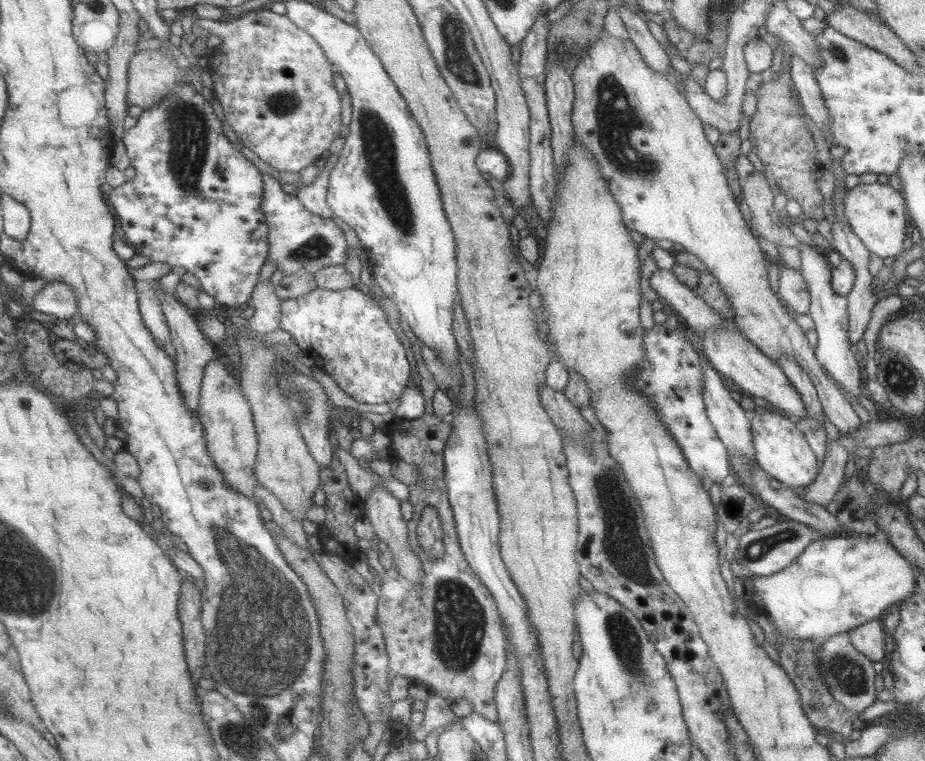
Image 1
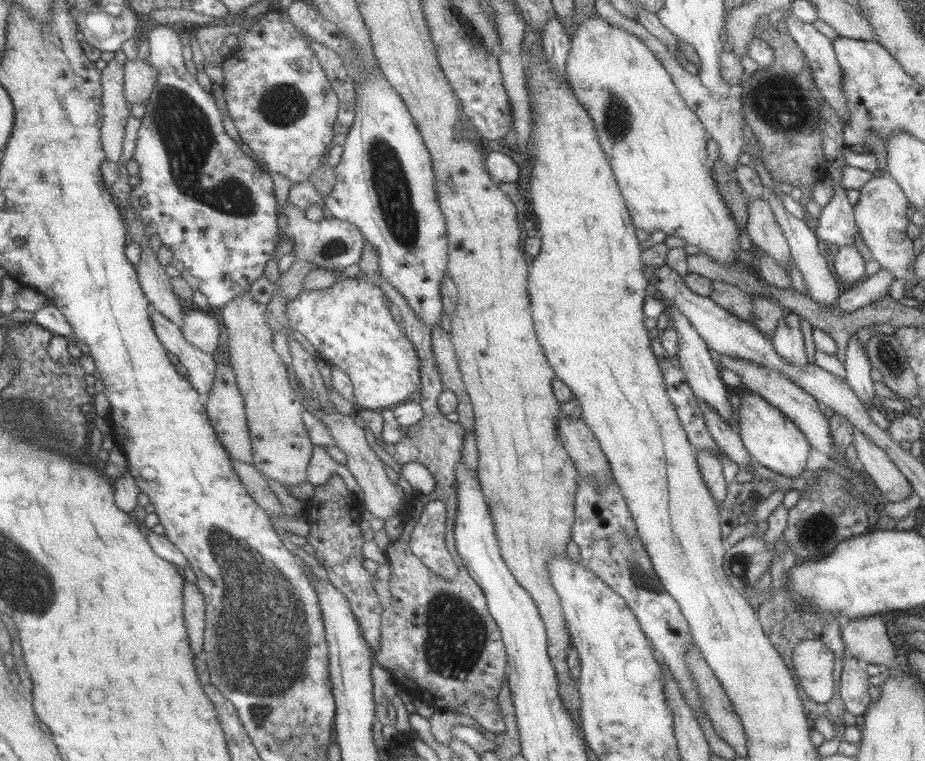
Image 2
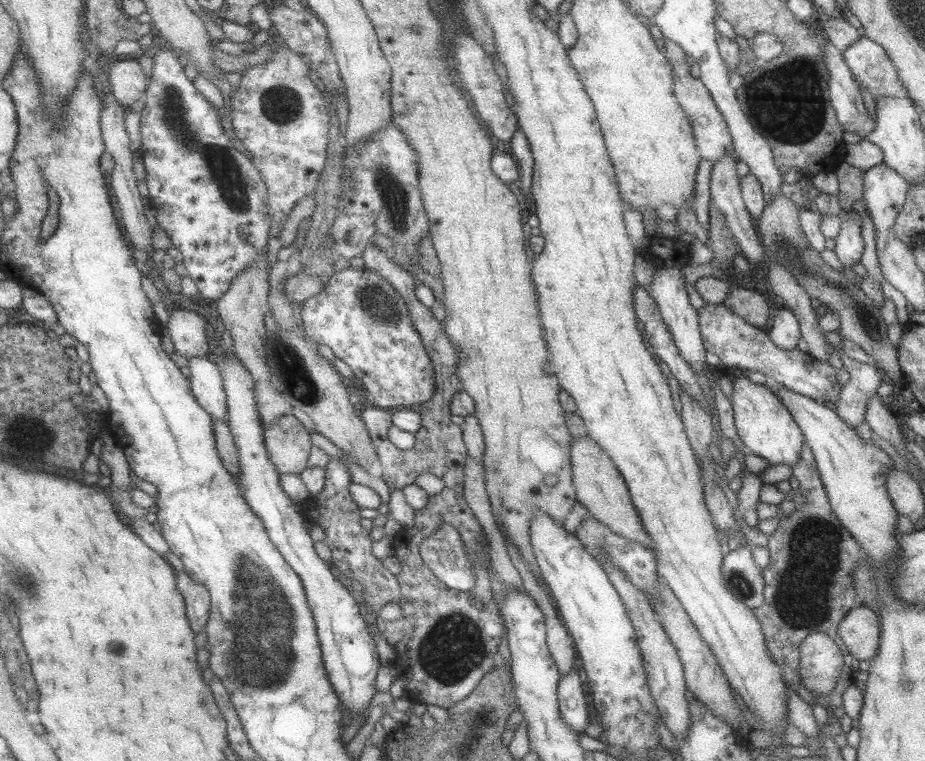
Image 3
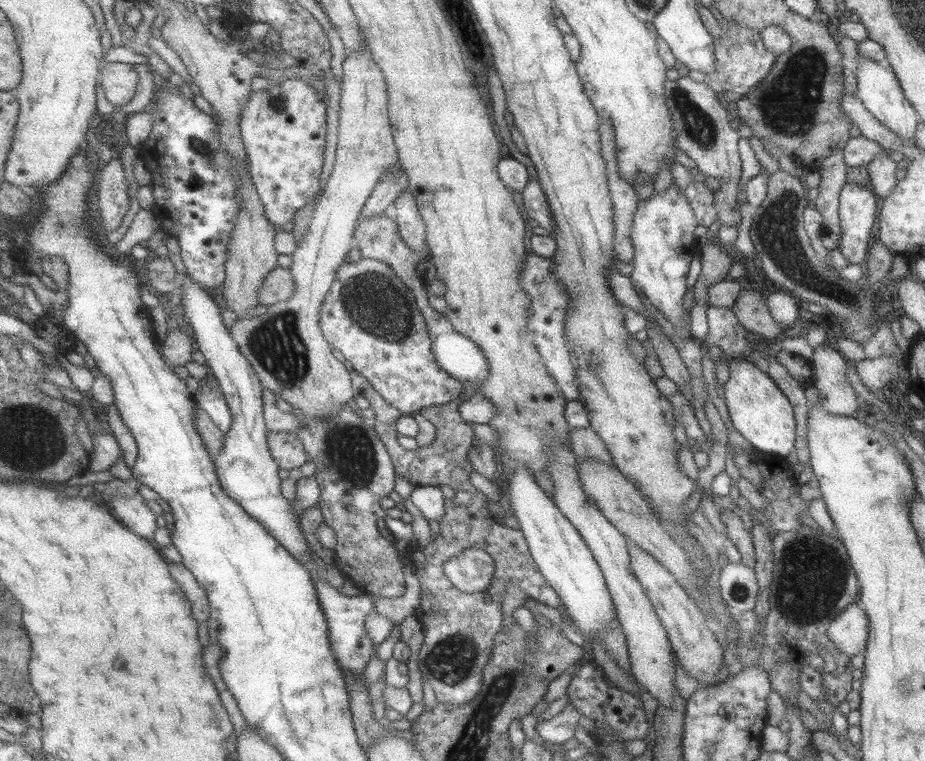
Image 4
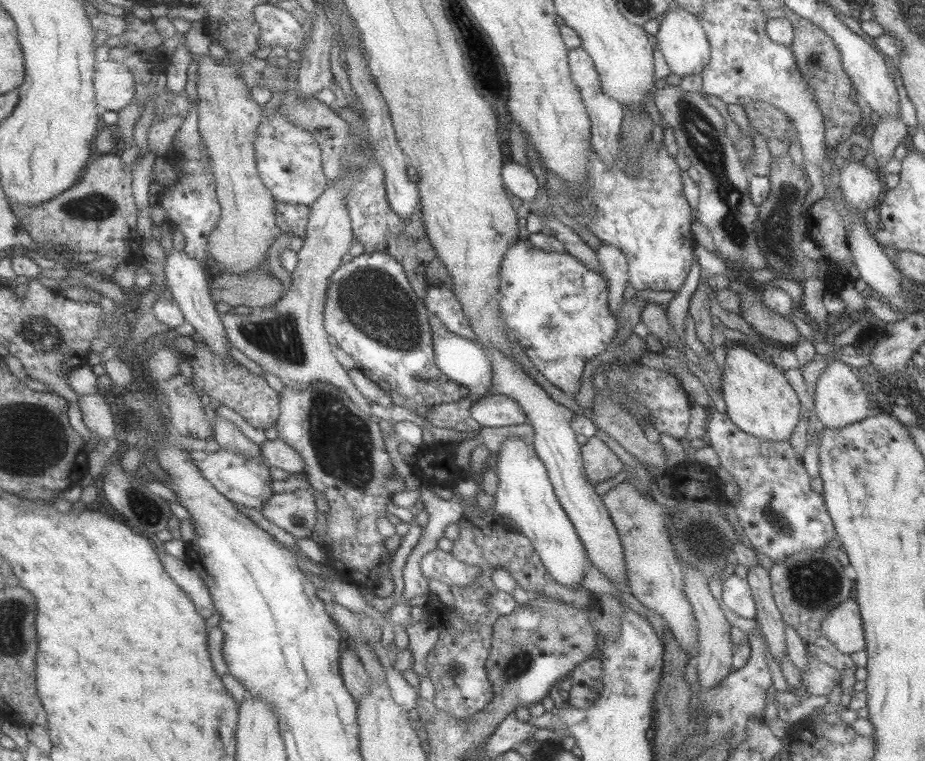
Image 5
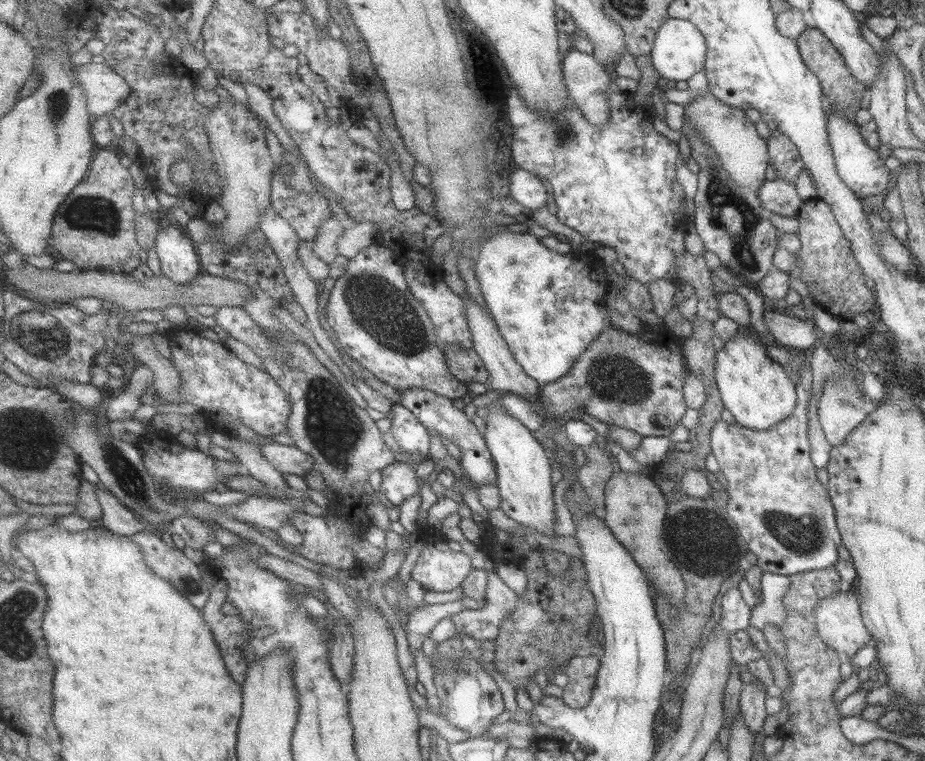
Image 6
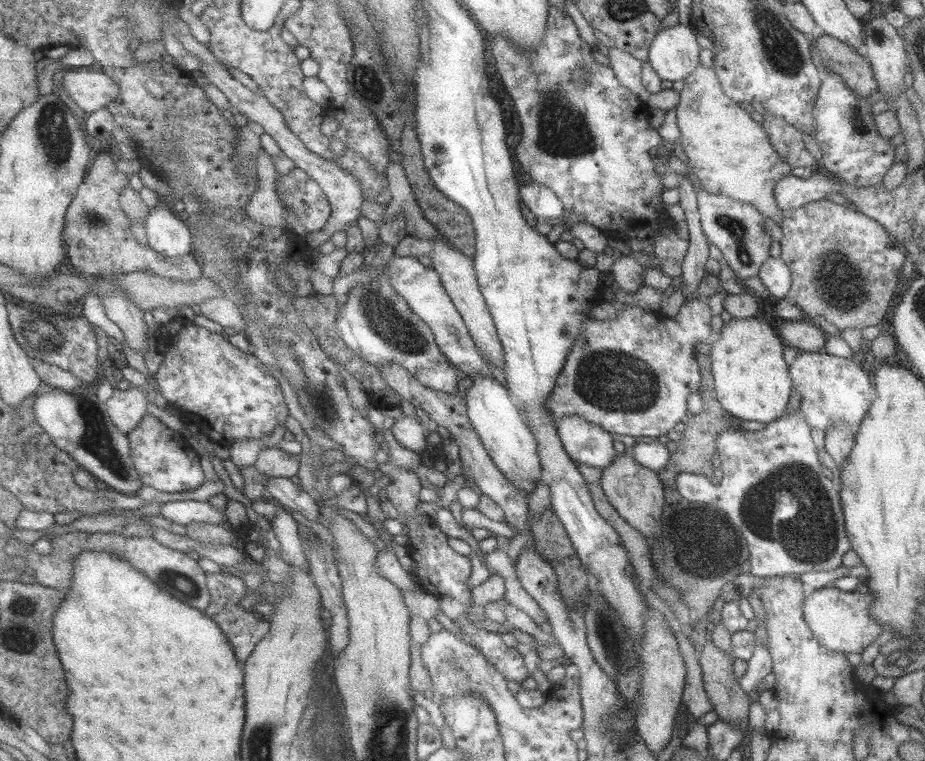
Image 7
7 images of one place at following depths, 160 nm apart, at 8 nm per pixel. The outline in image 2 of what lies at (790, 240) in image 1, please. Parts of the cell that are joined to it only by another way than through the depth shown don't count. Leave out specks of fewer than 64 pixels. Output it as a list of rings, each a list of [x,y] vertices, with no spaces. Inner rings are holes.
[[[764,196],[753,197],[748,200],[746,207],[748,212],[746,230],[752,244],[773,258],[789,275],[787,261],[790,259],[790,250],[768,200]]]

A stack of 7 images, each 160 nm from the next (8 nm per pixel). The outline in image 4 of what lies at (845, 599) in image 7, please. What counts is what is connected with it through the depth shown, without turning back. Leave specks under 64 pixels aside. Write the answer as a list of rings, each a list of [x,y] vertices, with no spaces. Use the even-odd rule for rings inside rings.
[[[859,604],[845,607],[829,624],[827,638],[833,646],[848,657],[864,655],[867,643],[868,618]]]

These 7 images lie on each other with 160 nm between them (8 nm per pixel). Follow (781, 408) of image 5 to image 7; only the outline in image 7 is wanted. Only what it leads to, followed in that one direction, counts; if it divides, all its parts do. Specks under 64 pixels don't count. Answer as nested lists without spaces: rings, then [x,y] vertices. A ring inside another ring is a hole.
[[[731,317],[727,323],[723,322],[718,335],[717,341],[712,344],[711,352],[709,352],[709,359],[710,369],[714,378],[716,399],[723,407],[723,410],[736,419],[756,420],[763,424],[784,415],[792,382],[787,364],[783,359],[782,350],[785,344],[778,334],[773,332],[768,323],[756,320],[753,317]]]

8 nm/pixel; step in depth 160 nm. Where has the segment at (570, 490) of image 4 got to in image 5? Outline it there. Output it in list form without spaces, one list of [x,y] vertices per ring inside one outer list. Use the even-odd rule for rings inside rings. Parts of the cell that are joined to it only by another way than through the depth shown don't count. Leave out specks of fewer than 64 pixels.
[[[485,346],[494,364],[494,379],[491,392],[499,392],[514,398],[520,403],[534,428],[533,443],[539,458],[547,466],[547,470],[564,510],[577,530],[588,559],[593,567],[603,573],[610,583],[628,585],[627,572],[625,572],[624,550],[621,548],[620,536],[613,526],[612,520],[604,507],[599,495],[593,490],[594,484],[590,482],[584,470],[583,456],[577,443],[577,431],[572,427],[572,420],[577,413],[558,404],[543,390],[541,386],[523,372],[521,366],[513,358],[505,356],[500,350]]]

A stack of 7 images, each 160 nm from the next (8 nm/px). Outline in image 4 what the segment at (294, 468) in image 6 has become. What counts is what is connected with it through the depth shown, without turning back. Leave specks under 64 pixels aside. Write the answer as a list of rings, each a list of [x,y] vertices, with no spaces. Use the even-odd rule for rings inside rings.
[[[271,431],[268,433],[268,441],[281,469],[289,471],[299,468],[310,458],[304,442],[295,431]]]

